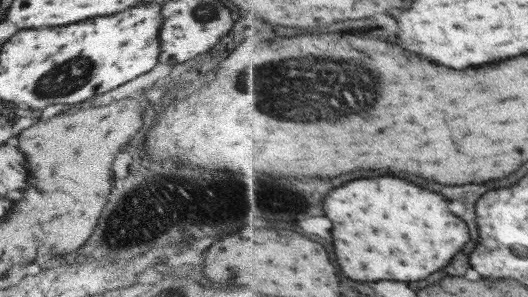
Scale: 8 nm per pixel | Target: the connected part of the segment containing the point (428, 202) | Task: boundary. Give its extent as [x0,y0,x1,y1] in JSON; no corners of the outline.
[323,177,471,281]

